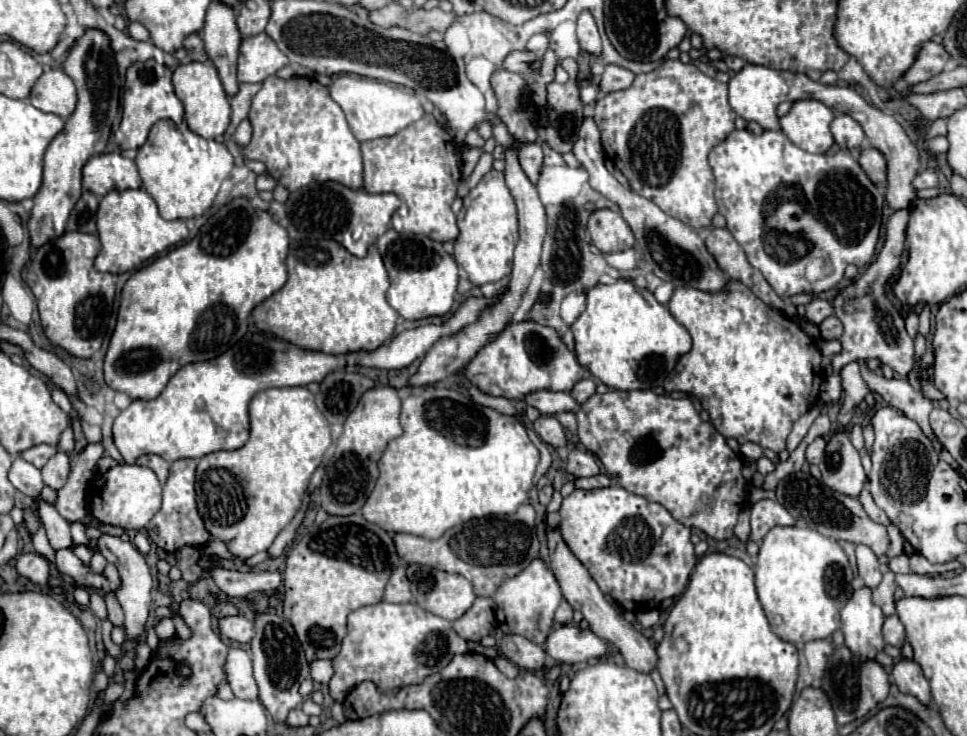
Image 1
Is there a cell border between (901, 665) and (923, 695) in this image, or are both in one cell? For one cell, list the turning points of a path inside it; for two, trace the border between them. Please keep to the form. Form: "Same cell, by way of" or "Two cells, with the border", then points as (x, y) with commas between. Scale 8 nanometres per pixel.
Same cell, by way of (913, 687)

